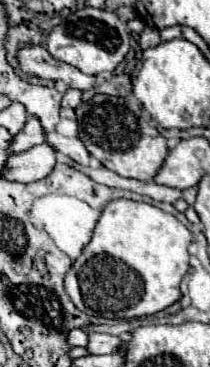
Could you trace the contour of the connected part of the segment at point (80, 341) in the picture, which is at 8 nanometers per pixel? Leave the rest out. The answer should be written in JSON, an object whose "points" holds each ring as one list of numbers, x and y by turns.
{"points":[[73,329,73,331,69,331,67,341,69,341,69,345,83,345,85,347,89,343,89,335,83,329]]}

